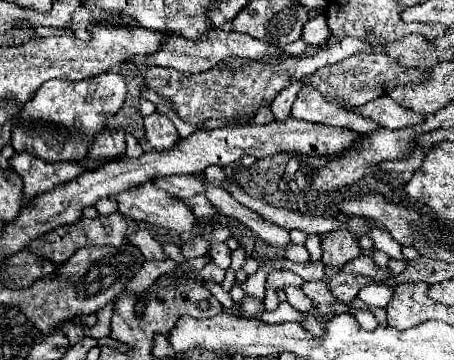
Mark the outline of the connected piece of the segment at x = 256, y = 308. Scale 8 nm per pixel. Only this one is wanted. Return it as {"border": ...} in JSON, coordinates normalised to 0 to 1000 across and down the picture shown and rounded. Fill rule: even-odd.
{"border":[[[544,822],[544,828],[526,844],[526,861],[535,861],[540,872],[553,872],[553,878],[570,878],[575,867],[584,867],[584,850],[579,850],[579,839]]]}

